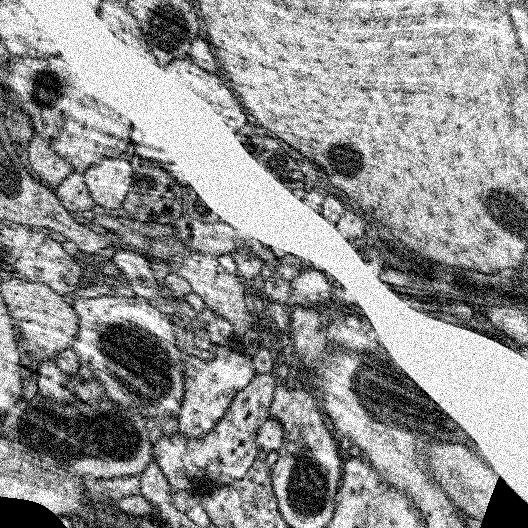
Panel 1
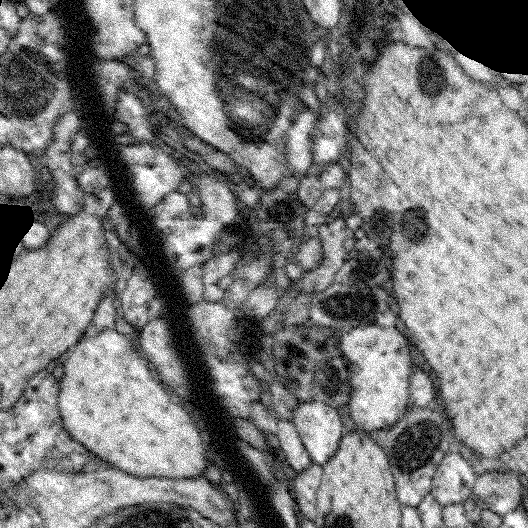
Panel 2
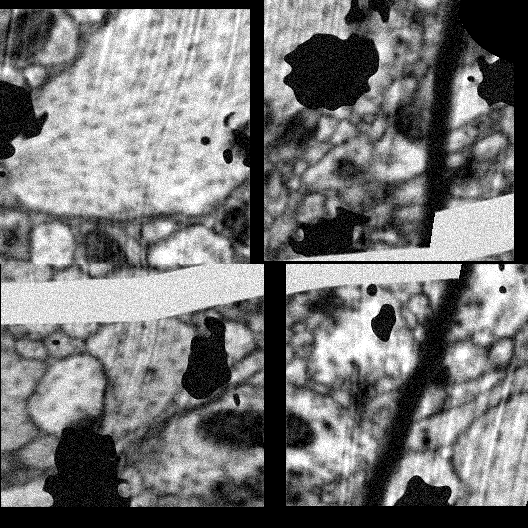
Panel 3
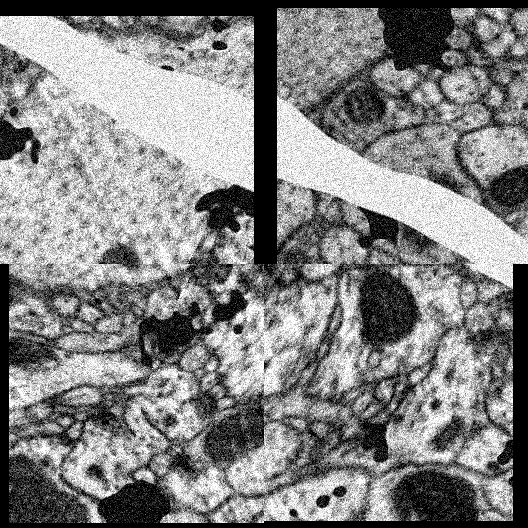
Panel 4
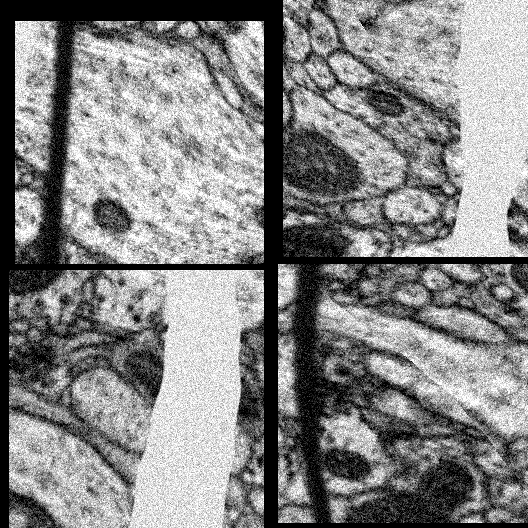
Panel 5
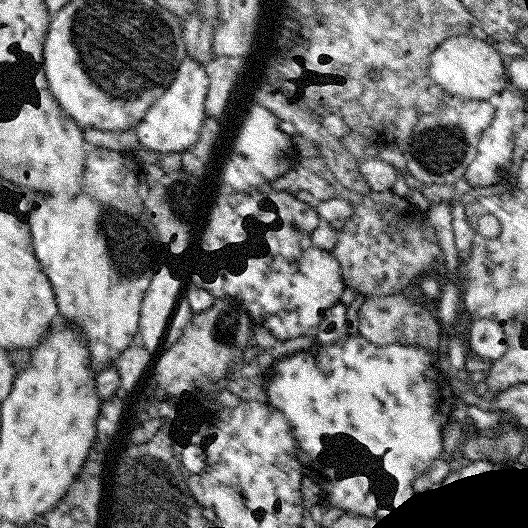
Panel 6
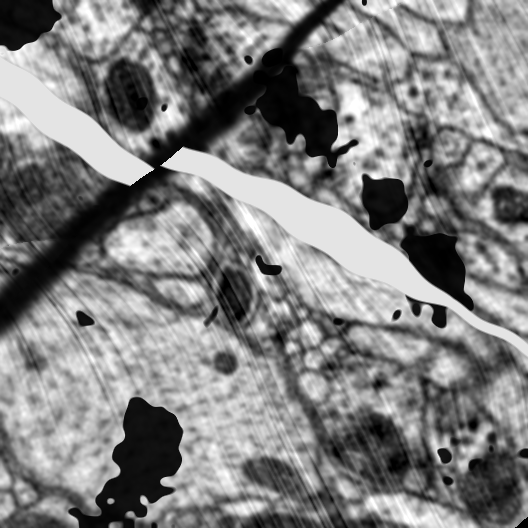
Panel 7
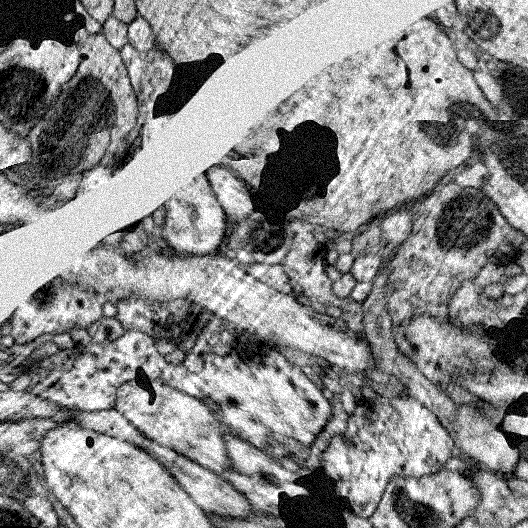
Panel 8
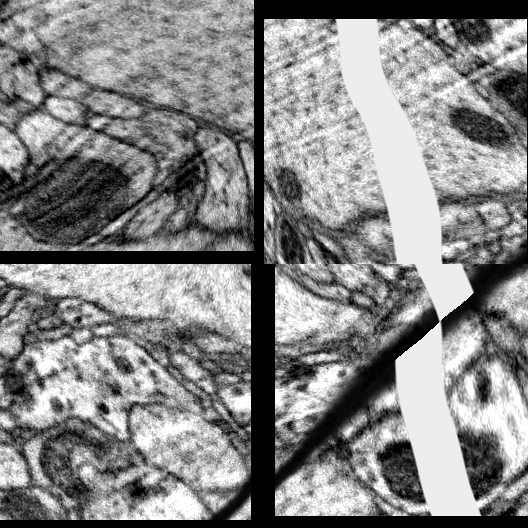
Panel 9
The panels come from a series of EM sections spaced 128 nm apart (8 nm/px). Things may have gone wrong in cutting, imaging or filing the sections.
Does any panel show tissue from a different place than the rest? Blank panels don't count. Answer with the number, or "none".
6

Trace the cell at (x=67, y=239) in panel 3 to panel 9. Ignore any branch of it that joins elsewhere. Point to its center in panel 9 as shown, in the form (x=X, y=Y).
(x=104, y=104)

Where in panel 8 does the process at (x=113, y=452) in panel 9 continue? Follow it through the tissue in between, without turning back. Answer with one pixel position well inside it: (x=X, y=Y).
(x=22, y=436)

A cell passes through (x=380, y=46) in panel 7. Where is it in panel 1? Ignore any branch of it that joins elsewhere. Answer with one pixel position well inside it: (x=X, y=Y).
(x=36, y=307)

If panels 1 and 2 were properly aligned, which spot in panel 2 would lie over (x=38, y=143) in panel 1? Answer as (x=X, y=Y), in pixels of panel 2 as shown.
(x=315, y=517)

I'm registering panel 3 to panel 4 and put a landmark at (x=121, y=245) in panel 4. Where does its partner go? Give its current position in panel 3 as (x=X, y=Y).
(x=226, y=132)

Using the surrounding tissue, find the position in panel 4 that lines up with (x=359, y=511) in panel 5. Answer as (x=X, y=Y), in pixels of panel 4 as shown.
(x=67, y=511)

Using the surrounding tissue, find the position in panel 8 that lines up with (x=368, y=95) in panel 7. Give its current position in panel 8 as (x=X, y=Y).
(x=205, y=400)

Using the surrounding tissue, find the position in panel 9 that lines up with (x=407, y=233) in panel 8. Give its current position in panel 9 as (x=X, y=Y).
(x=496, y=231)

